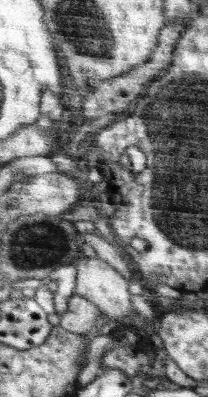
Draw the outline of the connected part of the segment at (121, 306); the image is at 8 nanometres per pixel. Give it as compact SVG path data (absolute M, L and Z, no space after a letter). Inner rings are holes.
M82 257L76 265L78 269L77 286L74 293L81 294L82 297L89 298L94 301L102 310L102 313L112 320L120 322L123 326L134 325L130 321L128 324L123 323L124 319L136 315L136 307L134 307L134 295L130 293L130 280L120 273L110 263L102 260L100 257L87 258Z

